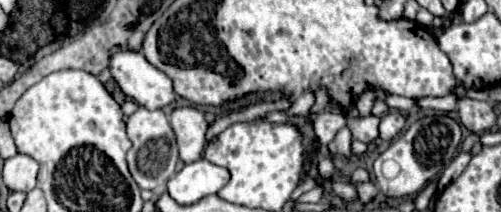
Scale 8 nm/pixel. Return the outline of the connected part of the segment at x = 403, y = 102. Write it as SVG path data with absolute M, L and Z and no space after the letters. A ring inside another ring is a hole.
M386 94L386 104L388 108L392 110L406 110L406 108L412 108L414 106L414 100L412 98L404 98L404 96L394 96L394 94Z

